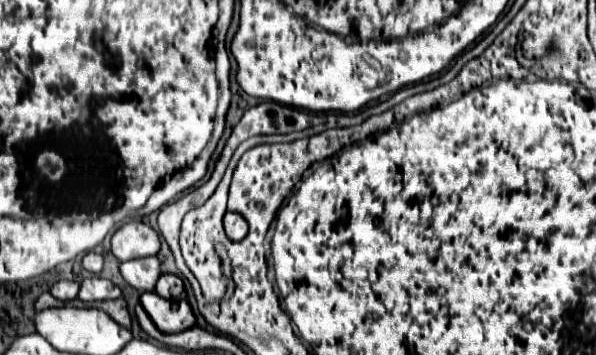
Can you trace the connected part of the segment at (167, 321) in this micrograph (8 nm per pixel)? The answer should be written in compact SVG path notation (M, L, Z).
M142 293L140 303L146 309L146 313L152 317L156 327L164 333L180 333L196 325L196 317L186 299L168 301L156 293Z

